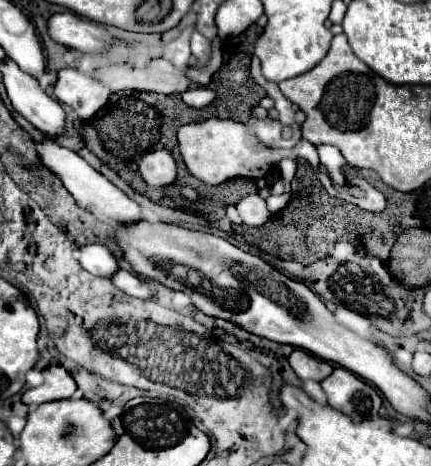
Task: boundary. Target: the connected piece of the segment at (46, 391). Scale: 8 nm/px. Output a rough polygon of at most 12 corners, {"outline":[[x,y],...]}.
{"outline":[[61,367],[43,369],[43,385],[23,393],[25,405],[71,399],[73,377]]}

